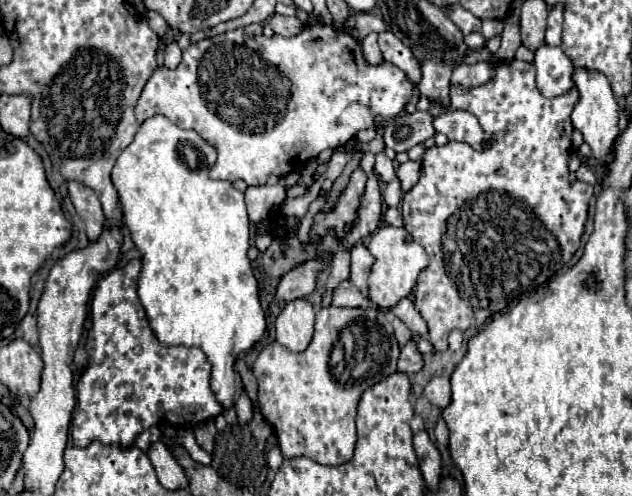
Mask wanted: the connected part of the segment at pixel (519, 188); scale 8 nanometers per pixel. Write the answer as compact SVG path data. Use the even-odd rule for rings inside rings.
M520 59L496 61L494 77L488 83L470 89L450 85L448 105L430 103L433 118L456 109L470 111L480 119L482 129L494 137L494 145L482 153L456 141L428 149L422 159L418 183L402 199L404 227L416 243L422 243L430 259L430 267L422 271L416 283L414 305L428 323L430 343L436 351L448 347L448 333L452 329L464 331L482 325L488 317L508 307L512 299L548 283L568 265L580 247L594 189L582 181L568 181L568 157L574 131L570 113L578 103L578 89L572 87L564 95L544 97L534 77L532 63Z

